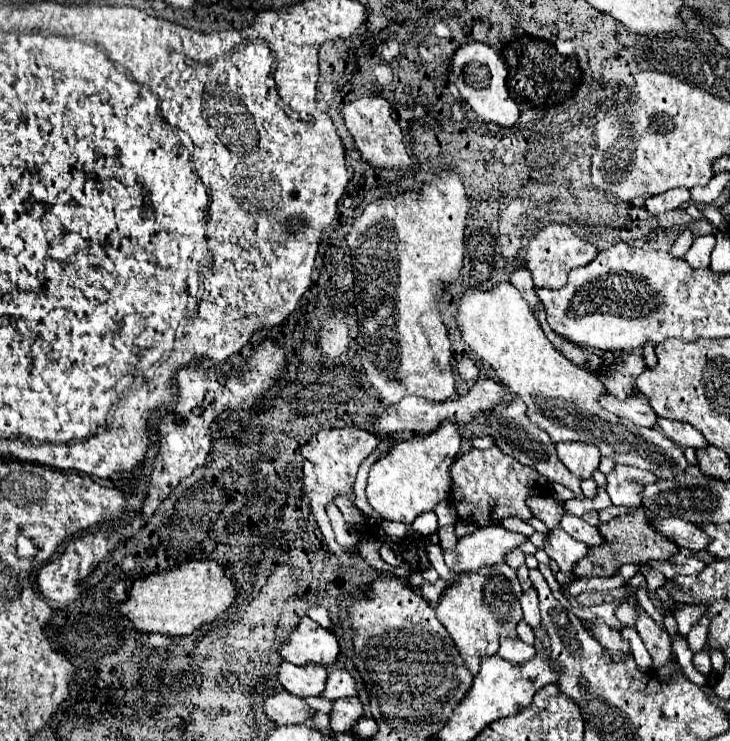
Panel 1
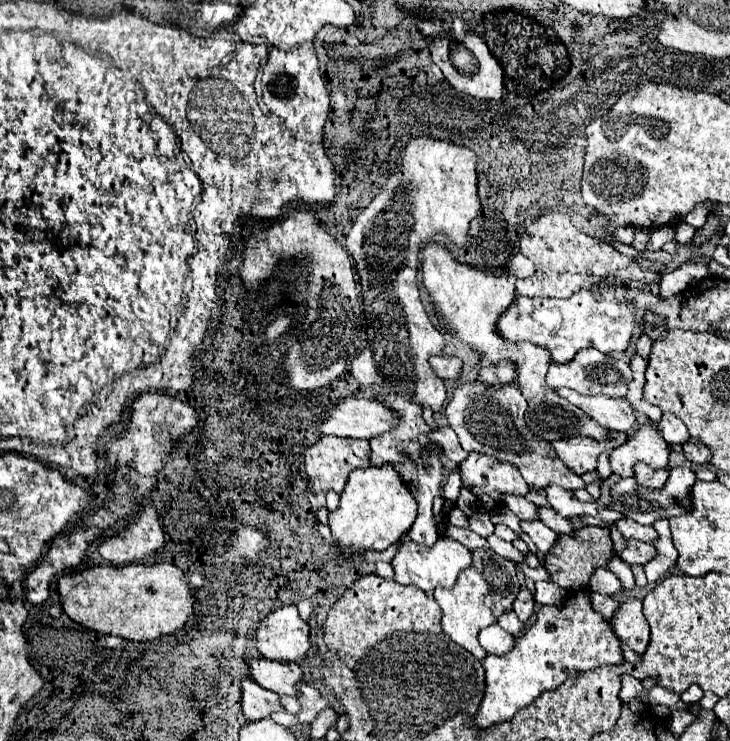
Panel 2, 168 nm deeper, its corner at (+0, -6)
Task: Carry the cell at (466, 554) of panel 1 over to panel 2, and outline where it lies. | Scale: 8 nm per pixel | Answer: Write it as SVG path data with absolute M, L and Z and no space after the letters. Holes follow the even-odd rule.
M441 538L433 548L423 548L415 542L405 542L401 550L391 560L395 568L395 582L413 584L423 592L433 592L435 588L451 588L463 568L473 566L473 552L451 538Z

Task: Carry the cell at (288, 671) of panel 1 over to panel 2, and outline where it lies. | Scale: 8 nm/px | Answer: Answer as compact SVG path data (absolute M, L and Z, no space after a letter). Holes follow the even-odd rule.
M249 658L247 660L249 668L251 668L251 676L253 680L277 694L289 694L289 696L299 696L301 692L297 690L297 684L303 682L303 670L297 662L277 662L277 660L255 660Z

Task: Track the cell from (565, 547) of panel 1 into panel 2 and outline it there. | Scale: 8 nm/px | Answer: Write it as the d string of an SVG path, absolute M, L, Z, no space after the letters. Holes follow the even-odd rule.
M535 520L535 522L521 522L525 534L529 534L529 538L533 540L533 544L543 552L549 554L549 550L555 546L555 542L559 540L559 534L553 532L551 528L547 528L543 522Z

